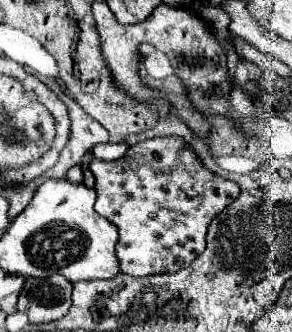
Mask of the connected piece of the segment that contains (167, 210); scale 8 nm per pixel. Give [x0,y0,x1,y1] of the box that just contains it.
[93,137,239,277]

